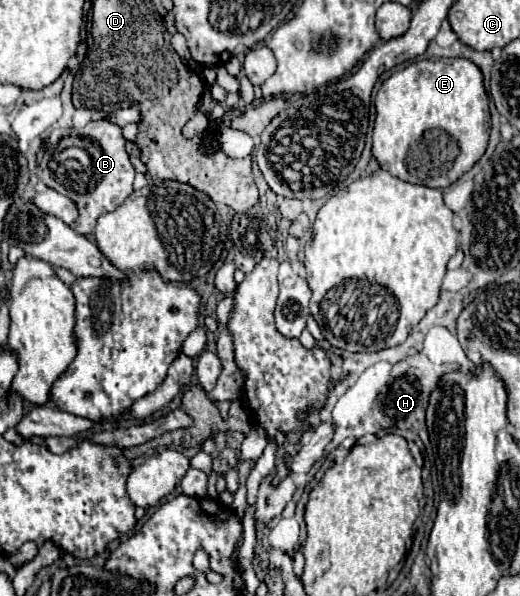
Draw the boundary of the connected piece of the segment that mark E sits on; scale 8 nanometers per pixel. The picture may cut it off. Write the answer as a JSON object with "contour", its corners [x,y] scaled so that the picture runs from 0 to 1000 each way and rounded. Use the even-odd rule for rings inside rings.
{"contour":[[[812,99],[754,122],[723,156],[715,257],[731,280],[773,304],[854,317],[931,260],[942,223],[942,176],[919,109],[896,99]]]}

